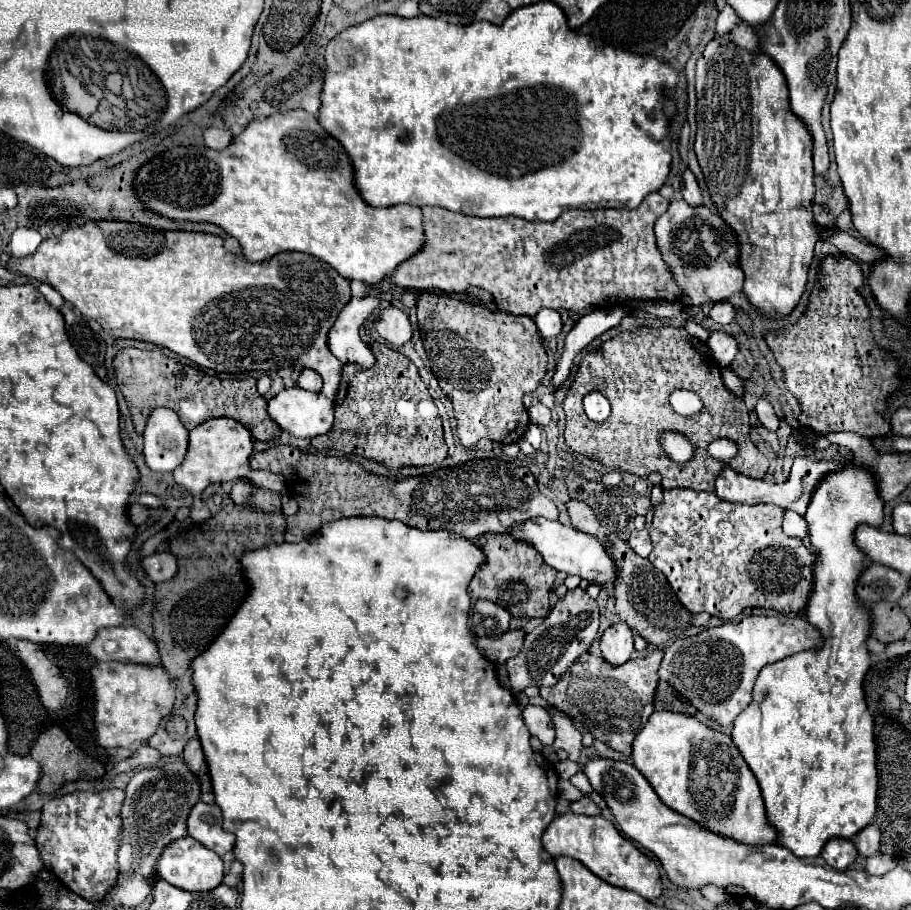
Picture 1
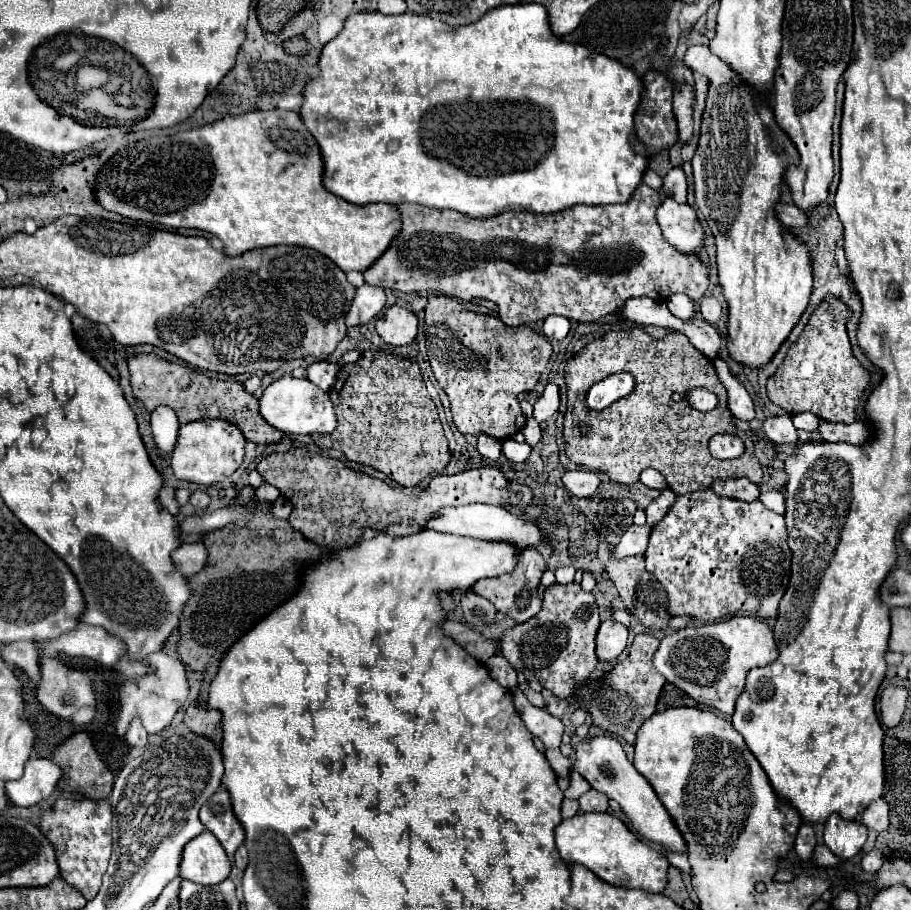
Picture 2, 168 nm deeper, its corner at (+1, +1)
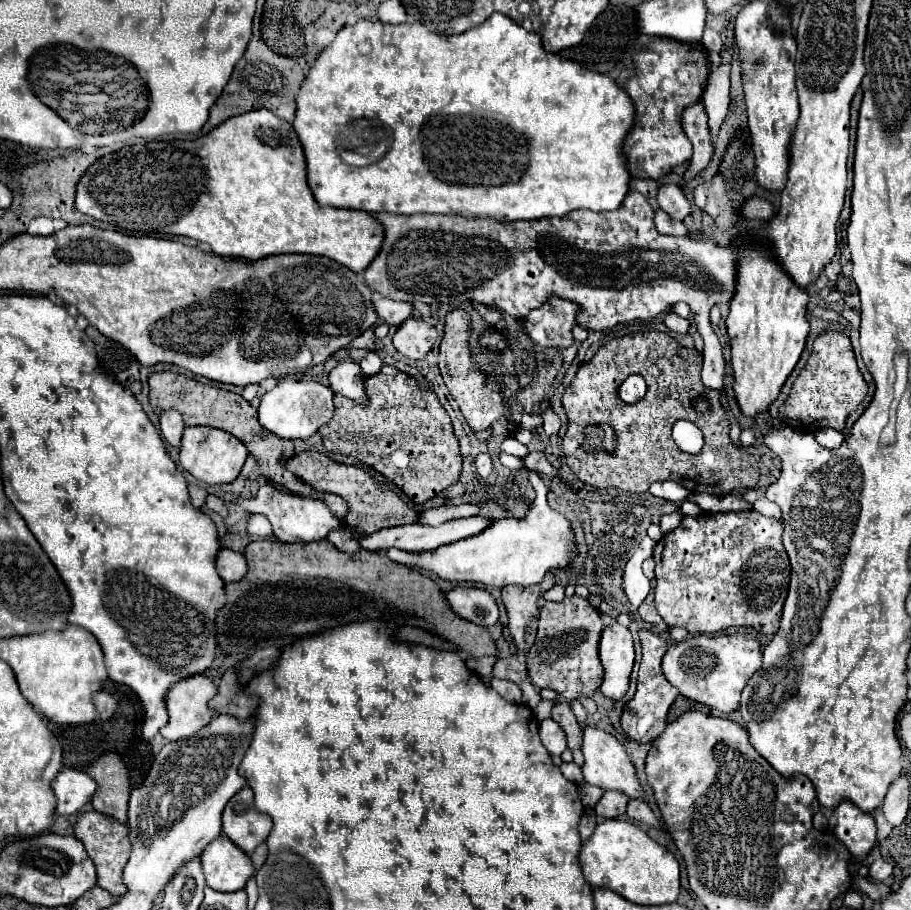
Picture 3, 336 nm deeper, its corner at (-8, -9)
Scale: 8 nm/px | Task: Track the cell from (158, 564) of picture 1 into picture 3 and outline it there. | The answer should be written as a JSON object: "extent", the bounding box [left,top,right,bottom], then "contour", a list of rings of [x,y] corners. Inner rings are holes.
{"extent":[215,548,247,582],"contour":[[[221,548],[215,556],[215,568],[221,576],[221,580],[227,582],[237,582],[247,574],[247,564],[243,560],[243,554],[237,554],[233,550]]]}

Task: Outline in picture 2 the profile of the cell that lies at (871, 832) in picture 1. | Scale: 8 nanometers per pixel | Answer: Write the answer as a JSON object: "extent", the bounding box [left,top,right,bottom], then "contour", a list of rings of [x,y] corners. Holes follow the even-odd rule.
{"extent":[860,798,890,832],"contour":[[[878,798],[874,800],[864,812],[862,812],[862,818],[860,822],[870,828],[870,830],[876,830],[876,832],[882,832],[888,828],[888,814],[890,814],[890,806],[886,802],[886,798]]]}

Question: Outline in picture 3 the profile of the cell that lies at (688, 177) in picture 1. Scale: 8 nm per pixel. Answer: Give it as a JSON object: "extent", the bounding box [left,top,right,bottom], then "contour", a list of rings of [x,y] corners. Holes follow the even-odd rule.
{"extent":[657,184,691,220],"contour":[[[663,184],[657,194],[661,210],[665,210],[675,220],[685,220],[691,214],[691,204],[679,184]]]}

